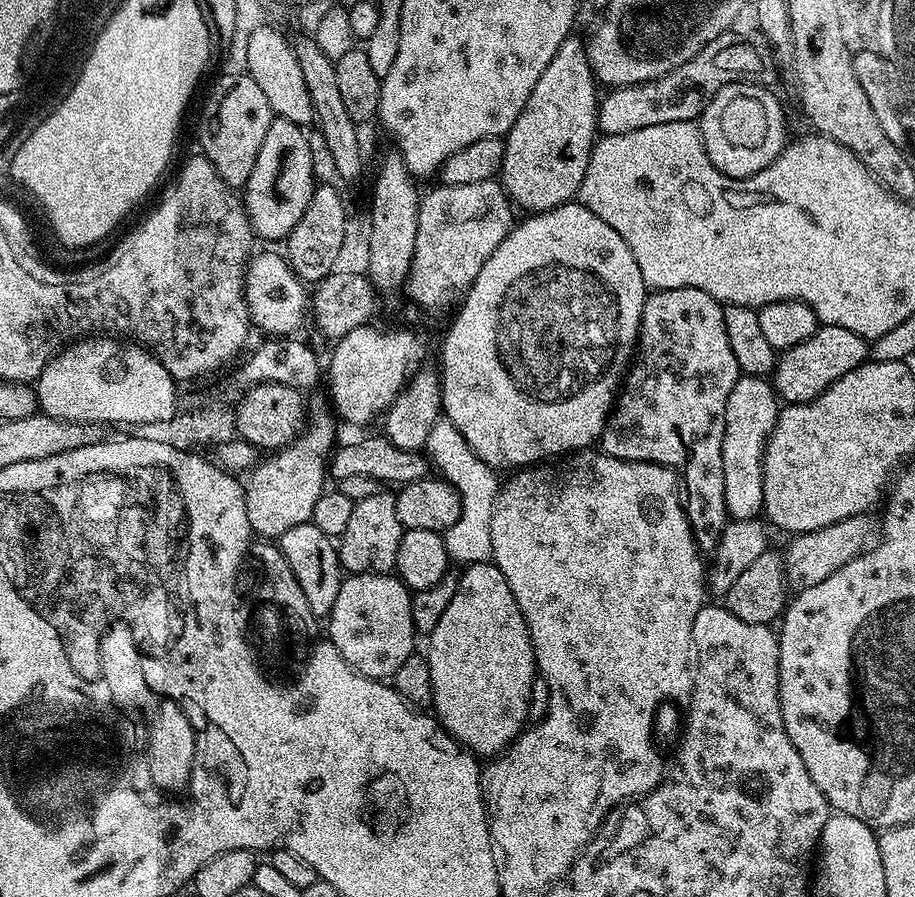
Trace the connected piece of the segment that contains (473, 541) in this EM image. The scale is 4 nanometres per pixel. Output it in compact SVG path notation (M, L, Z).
M441 418L430 430L430 438L424 443L426 455L431 467L436 468L441 477L455 486L462 502L462 514L458 514L458 522L444 531L444 545L449 561L453 565L486 564L492 560L492 539L490 538L490 518L494 518L494 502L500 493L501 481L496 480L497 469L484 464L470 450L468 440L458 434L458 430L446 418Z

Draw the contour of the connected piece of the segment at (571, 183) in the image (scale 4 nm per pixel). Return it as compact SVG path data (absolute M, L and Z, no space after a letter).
M566 39L558 46L558 54L542 70L538 86L530 90L522 114L503 137L504 157L498 179L513 205L525 208L528 214L548 212L579 193L592 145L598 139L598 81L588 61L585 41L576 39Z

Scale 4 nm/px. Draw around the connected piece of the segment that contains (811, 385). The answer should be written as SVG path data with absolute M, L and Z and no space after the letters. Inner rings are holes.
M826 324L817 327L813 336L806 338L806 342L798 342L798 346L783 349L777 355L776 369L772 371L770 383L785 405L808 404L834 382L838 382L842 374L850 374L850 370L865 363L869 356L869 341L854 334L854 330L842 330L842 326Z

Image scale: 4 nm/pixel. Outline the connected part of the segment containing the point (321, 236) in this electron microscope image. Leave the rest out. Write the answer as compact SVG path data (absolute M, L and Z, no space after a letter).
M317 183L310 206L306 206L306 214L298 218L298 226L290 230L286 238L288 265L294 270L298 279L305 285L315 286L327 278L331 272L337 271L340 255L344 252L344 243L348 240L348 208L340 197L340 192L332 184Z

